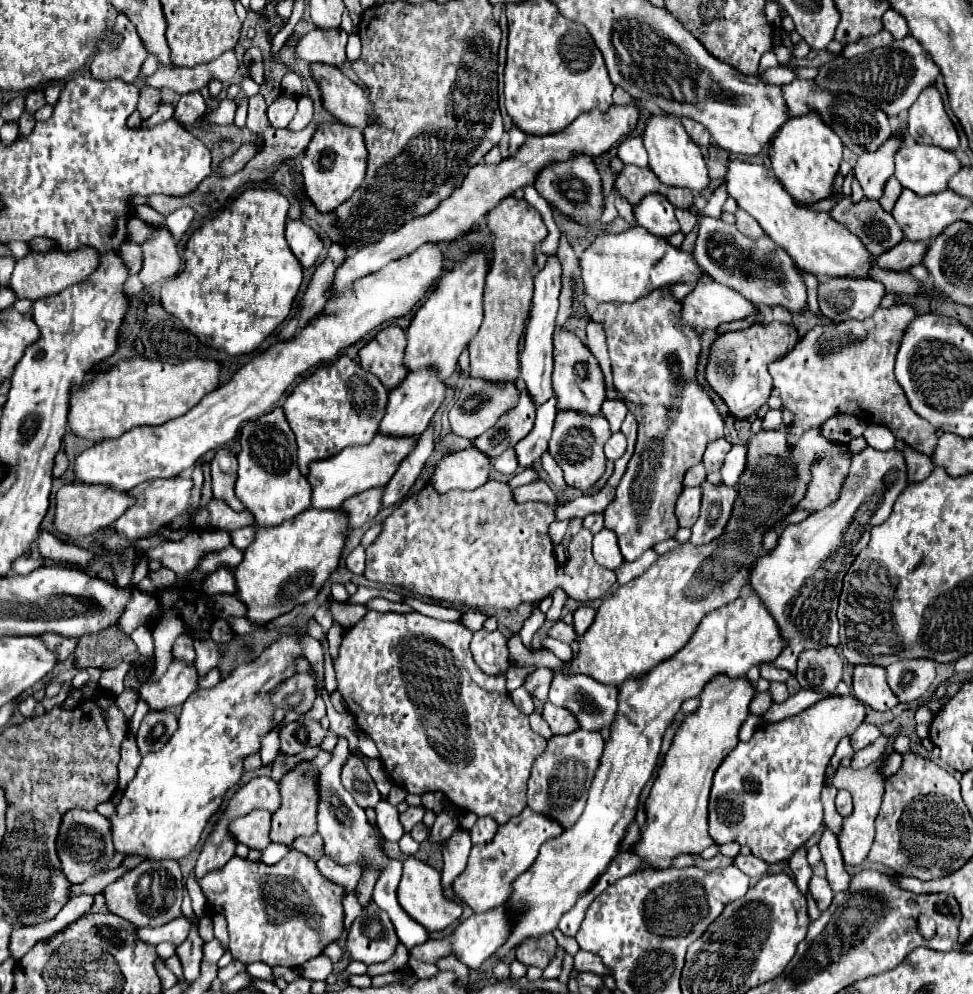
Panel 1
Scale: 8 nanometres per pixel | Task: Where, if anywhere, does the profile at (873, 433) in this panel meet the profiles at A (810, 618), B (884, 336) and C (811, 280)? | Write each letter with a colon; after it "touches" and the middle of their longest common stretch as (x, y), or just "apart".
A: touches (879, 449)
B: touches (886, 425)
C: apart

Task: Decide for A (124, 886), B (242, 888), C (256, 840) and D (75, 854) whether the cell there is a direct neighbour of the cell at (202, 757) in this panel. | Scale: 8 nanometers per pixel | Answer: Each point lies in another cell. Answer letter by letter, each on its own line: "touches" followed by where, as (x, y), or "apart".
A: touches (162, 860)
B: apart
C: apart
D: touches (111, 839)

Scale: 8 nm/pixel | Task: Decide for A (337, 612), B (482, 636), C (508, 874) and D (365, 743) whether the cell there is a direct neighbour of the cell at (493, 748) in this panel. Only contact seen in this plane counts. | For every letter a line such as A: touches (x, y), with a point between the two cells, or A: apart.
A: touches (357, 621)
B: touches (475, 661)
C: touches (513, 816)
D: touches (373, 742)

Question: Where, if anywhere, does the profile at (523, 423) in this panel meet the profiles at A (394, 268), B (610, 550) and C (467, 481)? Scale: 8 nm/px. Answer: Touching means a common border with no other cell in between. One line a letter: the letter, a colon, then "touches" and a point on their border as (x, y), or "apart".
A: apart
B: apart
C: touches (483, 452)

